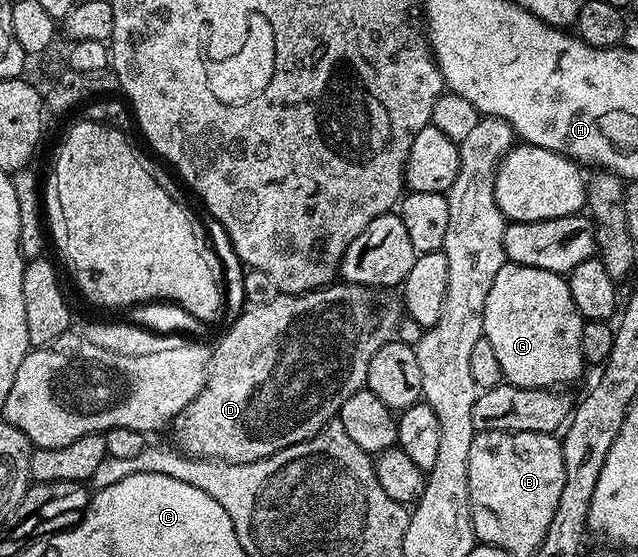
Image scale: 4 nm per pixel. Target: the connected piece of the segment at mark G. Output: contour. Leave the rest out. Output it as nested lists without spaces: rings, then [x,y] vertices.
[[[506,261],[491,283],[491,292],[487,292],[487,304],[483,304],[483,336],[491,340],[499,368],[503,368],[504,381],[519,388],[547,390],[575,381],[585,366],[585,326],[586,319],[575,308],[575,300],[571,300],[568,281],[543,268],[527,268]]]

